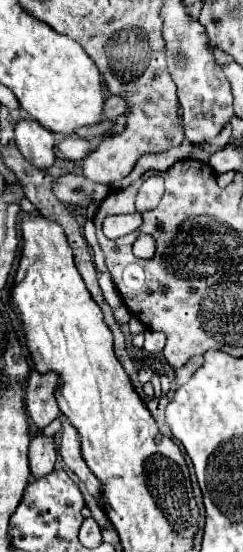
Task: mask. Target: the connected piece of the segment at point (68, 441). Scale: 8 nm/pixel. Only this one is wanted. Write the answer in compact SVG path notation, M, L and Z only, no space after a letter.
M61 416L61 436L59 436L59 454L63 458L63 462L77 474L79 480L83 480L89 488L89 492L99 500L103 502L101 498L101 484L99 480L93 476L93 472L87 468L85 460L81 458L81 442L79 442L79 436L77 436L77 430Z

